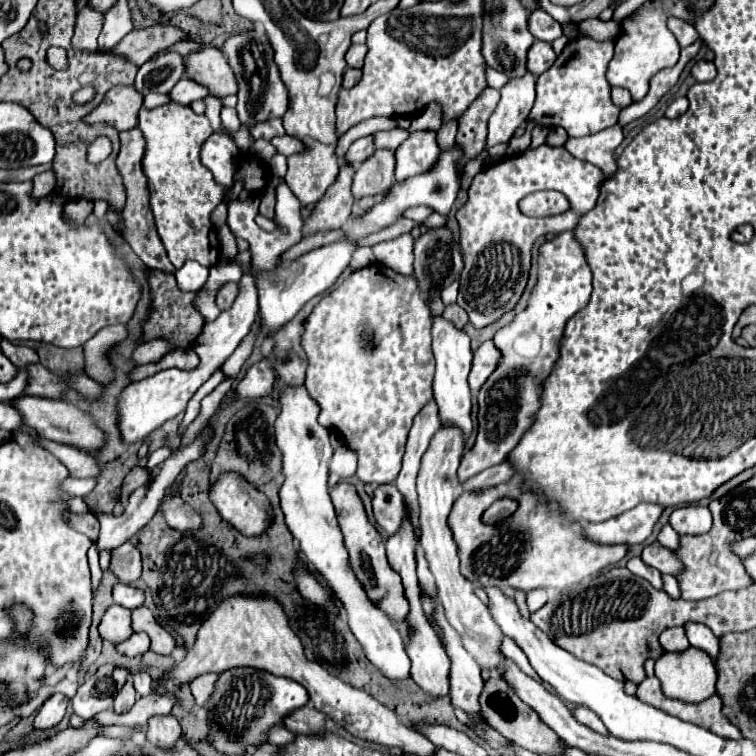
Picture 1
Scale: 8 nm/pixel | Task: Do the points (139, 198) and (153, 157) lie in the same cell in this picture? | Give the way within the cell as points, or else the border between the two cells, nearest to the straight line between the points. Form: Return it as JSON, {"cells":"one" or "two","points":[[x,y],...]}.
{"cells":"two","points":[[136,128],[139,128],[144,137],[144,153],[141,161],[142,170],[147,178],[148,190],[150,191],[150,208],[158,233]]}

